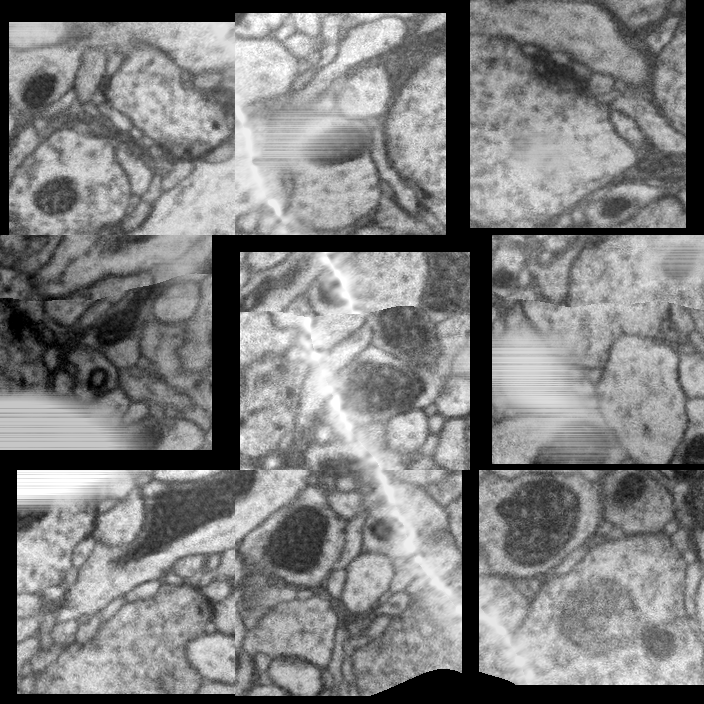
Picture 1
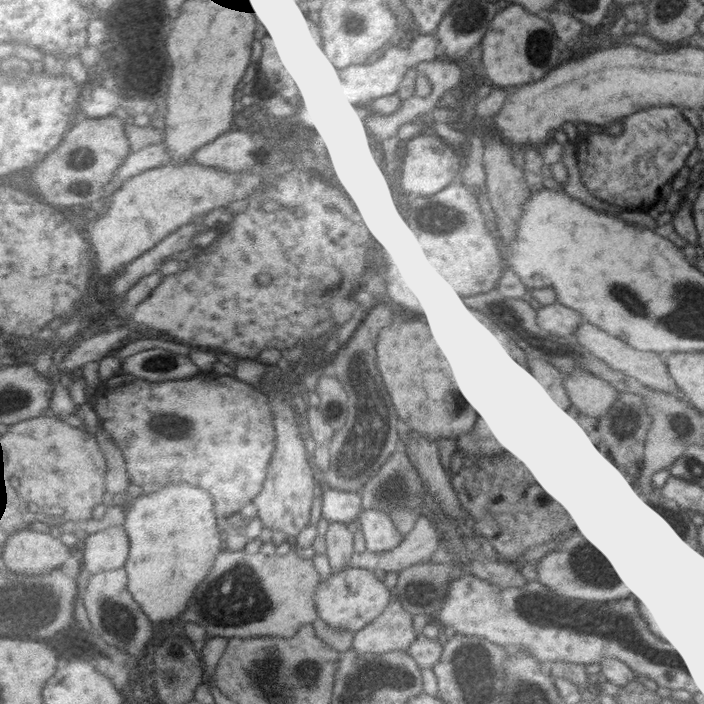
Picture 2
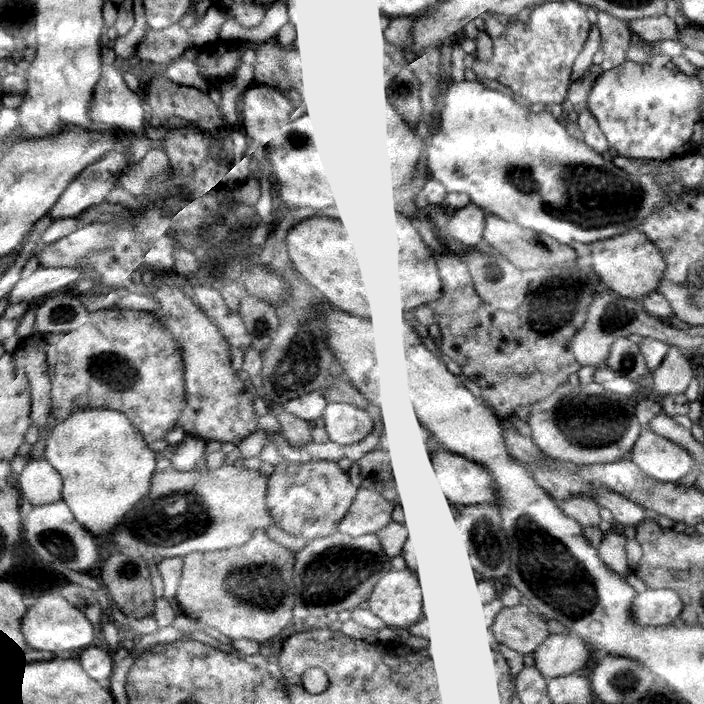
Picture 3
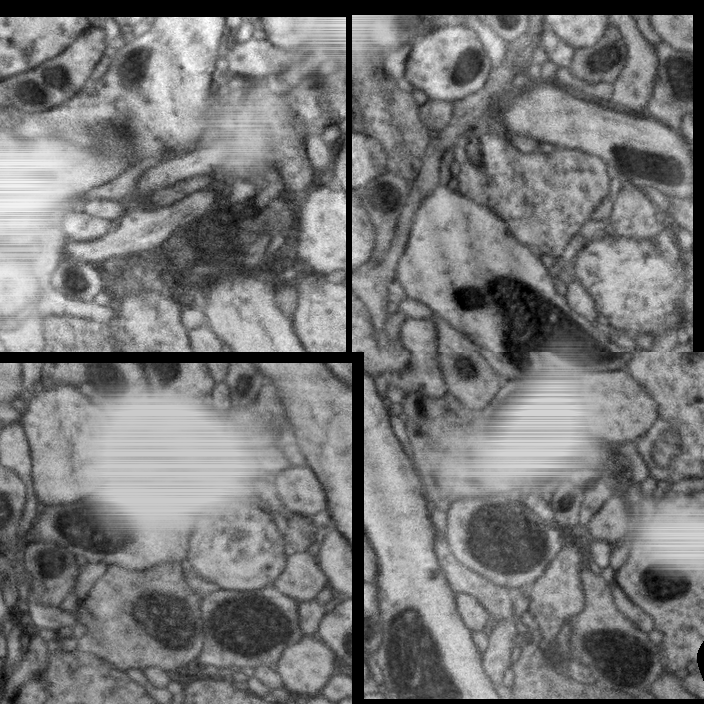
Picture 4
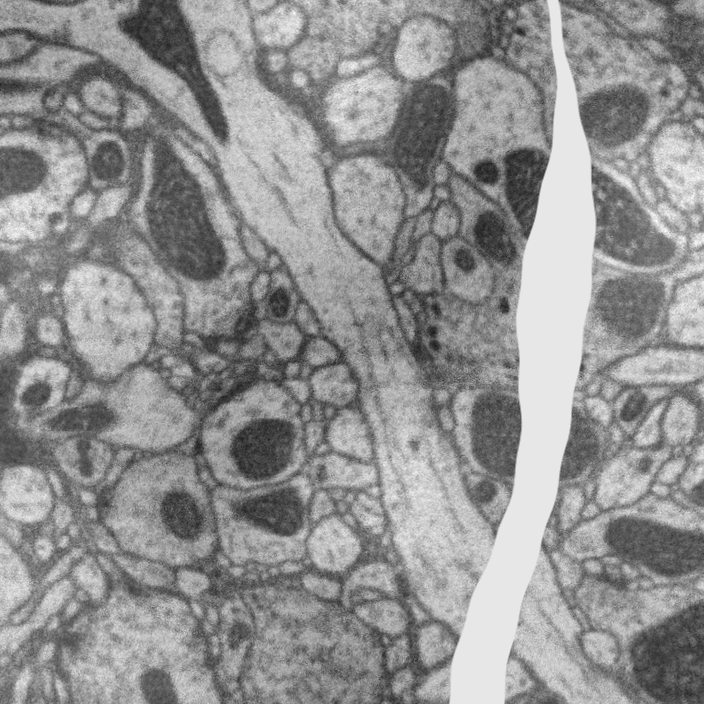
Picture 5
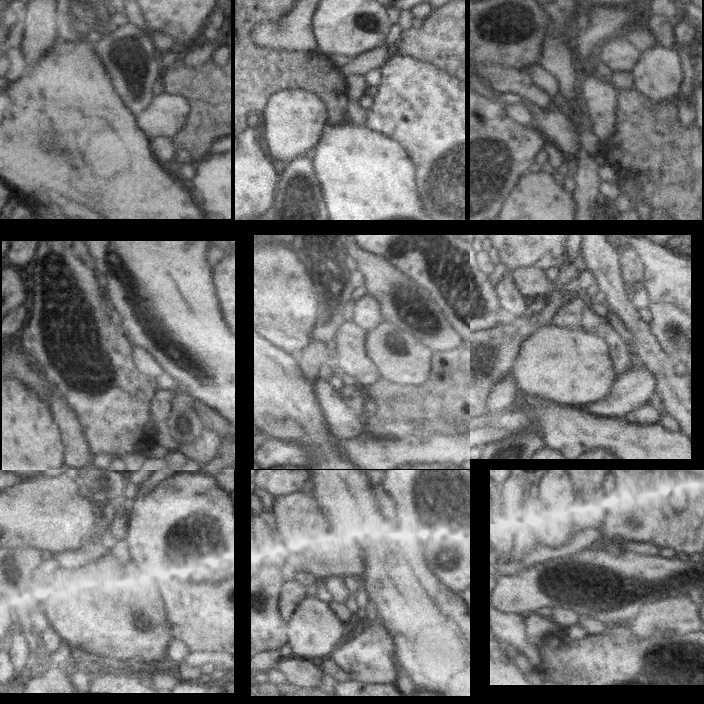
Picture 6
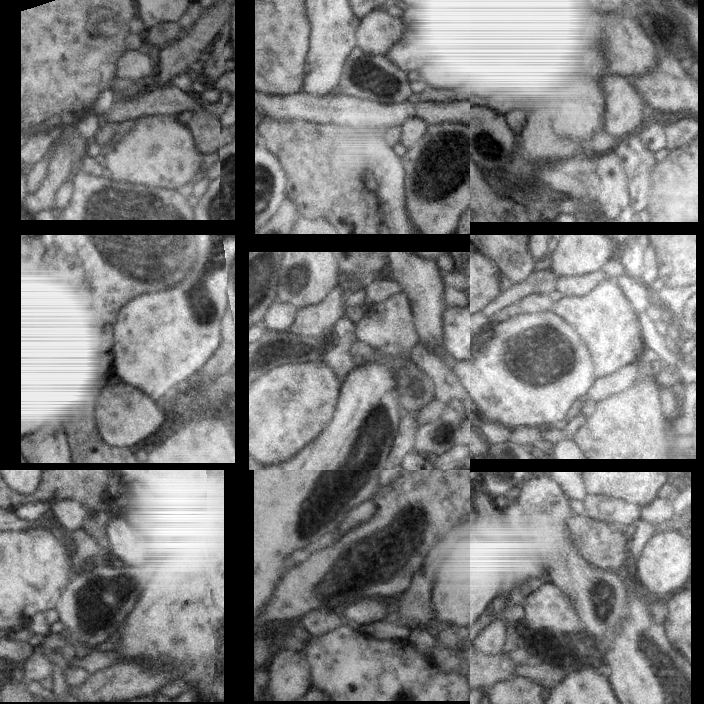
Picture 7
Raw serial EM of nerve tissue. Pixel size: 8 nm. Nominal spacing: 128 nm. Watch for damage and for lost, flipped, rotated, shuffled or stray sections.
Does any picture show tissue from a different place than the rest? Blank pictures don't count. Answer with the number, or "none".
none

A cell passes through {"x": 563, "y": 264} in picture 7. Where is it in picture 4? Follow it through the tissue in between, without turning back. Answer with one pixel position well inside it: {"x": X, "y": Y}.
{"x": 306, "y": 667}

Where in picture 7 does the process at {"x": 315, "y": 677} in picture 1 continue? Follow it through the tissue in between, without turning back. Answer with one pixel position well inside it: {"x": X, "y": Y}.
{"x": 624, "y": 114}

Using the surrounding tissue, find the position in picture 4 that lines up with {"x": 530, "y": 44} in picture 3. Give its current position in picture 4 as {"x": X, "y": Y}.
{"x": 534, "y": 184}

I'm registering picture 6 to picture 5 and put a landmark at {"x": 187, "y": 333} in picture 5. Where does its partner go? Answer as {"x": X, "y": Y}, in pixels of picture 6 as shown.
{"x": 98, "y": 455}

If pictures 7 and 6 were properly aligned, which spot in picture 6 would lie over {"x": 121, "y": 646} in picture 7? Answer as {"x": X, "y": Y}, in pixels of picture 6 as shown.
{"x": 74, "y": 71}

